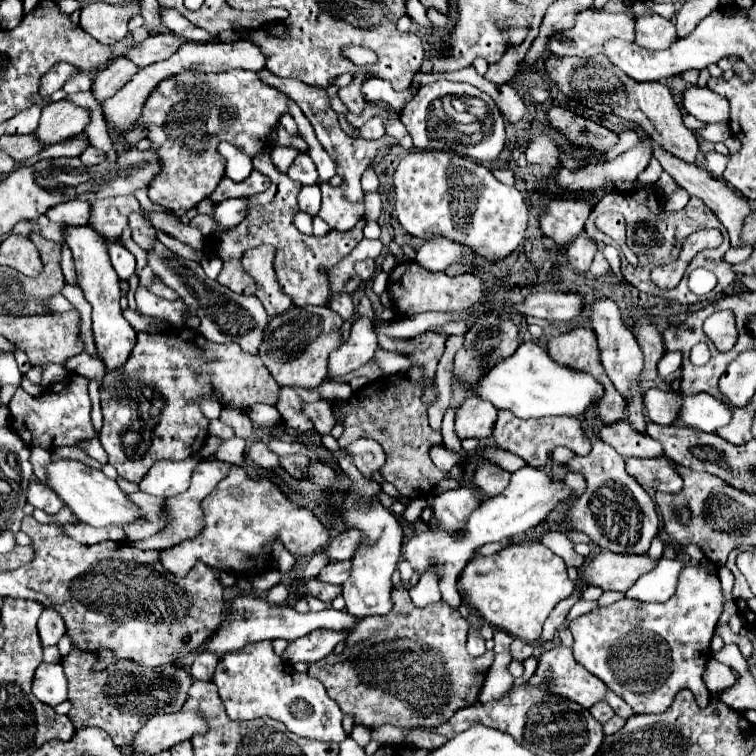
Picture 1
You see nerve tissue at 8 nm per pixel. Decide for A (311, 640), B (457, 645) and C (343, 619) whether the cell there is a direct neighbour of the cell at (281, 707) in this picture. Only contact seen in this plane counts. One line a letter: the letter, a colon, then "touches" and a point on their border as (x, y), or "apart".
A: touches (285, 660)
B: touches (327, 692)
C: touches (245, 646)

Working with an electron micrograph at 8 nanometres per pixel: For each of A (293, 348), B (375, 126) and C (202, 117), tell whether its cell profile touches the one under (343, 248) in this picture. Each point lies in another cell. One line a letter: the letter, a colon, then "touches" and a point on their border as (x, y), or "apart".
A: touches (308, 305)
B: apart
C: touches (260, 151)

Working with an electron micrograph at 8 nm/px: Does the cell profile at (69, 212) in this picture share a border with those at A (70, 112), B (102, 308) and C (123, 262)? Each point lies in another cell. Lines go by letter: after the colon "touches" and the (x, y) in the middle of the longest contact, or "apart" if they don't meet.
A: apart
B: touches (75, 225)
C: apart

